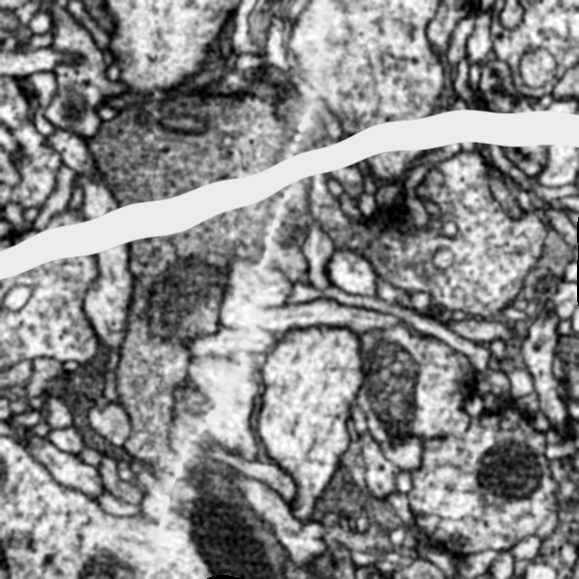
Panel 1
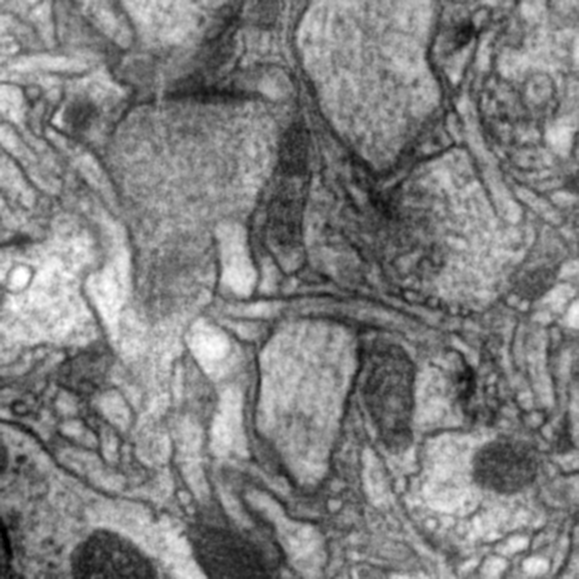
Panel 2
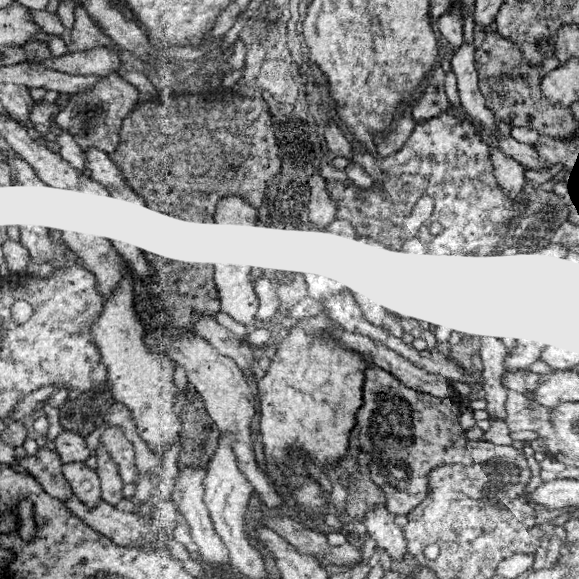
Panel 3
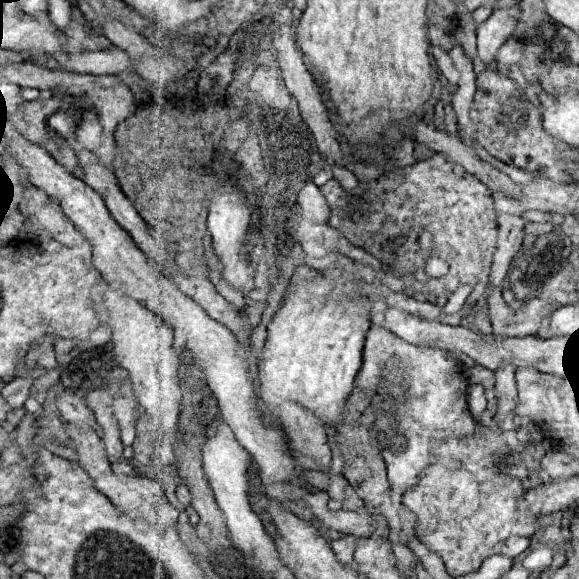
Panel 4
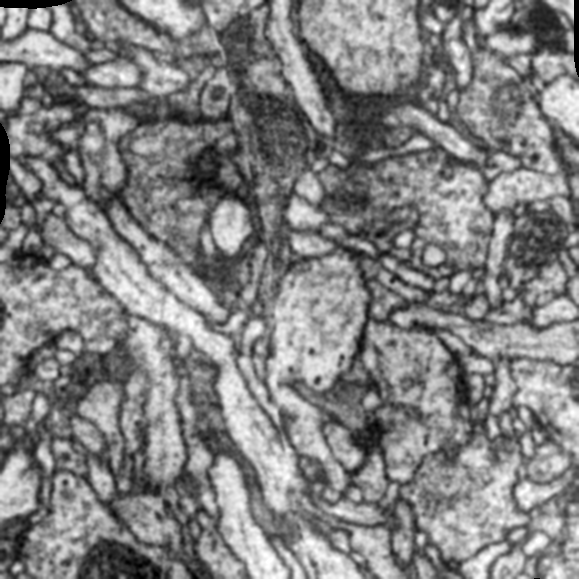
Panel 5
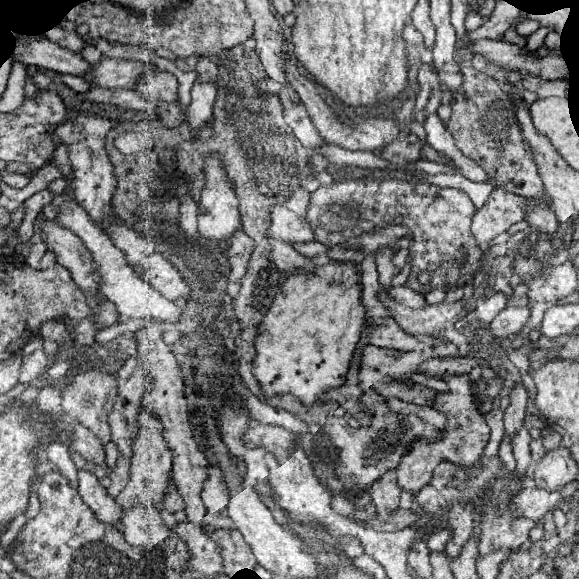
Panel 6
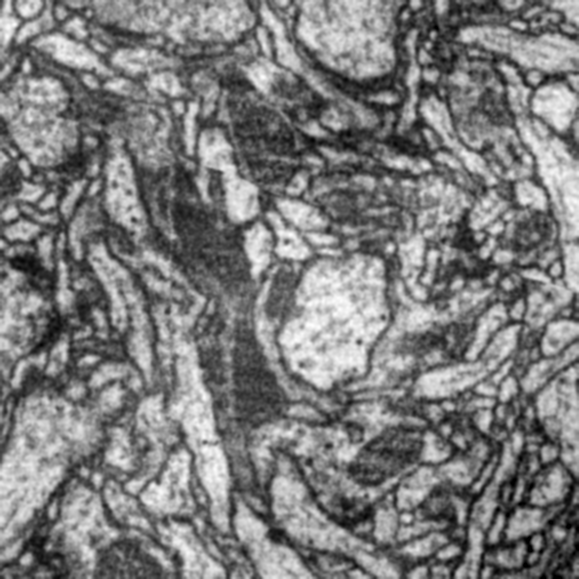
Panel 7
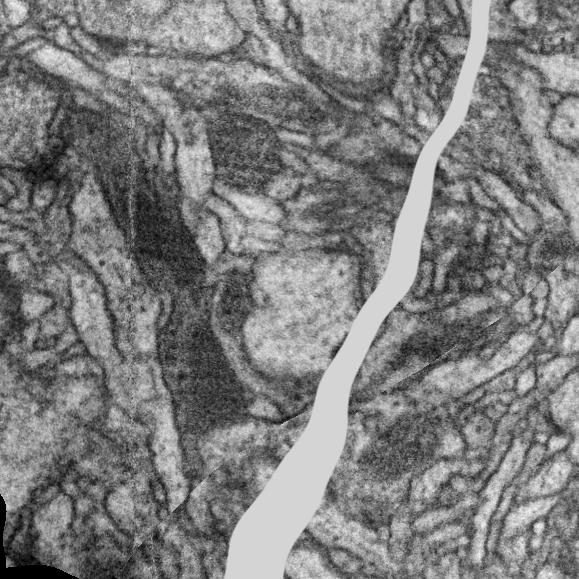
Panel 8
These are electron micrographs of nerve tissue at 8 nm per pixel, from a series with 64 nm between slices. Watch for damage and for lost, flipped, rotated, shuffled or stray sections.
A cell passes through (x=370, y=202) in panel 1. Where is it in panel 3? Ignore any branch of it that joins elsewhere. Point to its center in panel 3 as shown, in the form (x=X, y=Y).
(x=358, y=175)

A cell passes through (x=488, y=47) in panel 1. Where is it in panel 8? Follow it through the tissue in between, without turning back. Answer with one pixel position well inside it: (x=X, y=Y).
(x=526, y=7)

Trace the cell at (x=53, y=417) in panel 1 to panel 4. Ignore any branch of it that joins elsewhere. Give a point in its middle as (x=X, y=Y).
(x=75, y=411)

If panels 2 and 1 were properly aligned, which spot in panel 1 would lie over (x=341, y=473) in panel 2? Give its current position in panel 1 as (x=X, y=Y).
(x=346, y=475)

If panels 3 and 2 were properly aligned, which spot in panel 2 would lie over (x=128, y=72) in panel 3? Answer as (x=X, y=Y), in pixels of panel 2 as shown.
(x=122, y=72)

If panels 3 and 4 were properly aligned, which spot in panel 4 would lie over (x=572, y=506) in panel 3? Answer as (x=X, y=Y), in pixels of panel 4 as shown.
(x=578, y=506)

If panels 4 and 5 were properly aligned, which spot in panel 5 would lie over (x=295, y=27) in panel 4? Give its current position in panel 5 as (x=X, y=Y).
(x=292, y=15)

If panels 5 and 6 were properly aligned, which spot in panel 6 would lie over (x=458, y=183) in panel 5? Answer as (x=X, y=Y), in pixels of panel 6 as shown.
(x=450, y=204)

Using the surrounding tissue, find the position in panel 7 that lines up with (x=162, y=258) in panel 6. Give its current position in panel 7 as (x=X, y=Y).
(x=184, y=253)

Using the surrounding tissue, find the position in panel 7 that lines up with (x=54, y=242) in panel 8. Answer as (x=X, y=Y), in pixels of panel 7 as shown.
(x=85, y=240)

